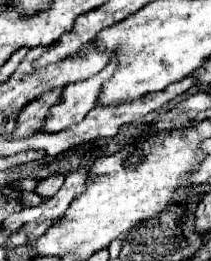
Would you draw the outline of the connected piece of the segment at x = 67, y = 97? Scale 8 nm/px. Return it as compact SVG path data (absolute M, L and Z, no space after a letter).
M112 59L94 77L66 85L64 95L62 95L62 103L50 109L50 115L40 131L56 133L56 131L66 129L72 123L80 123L86 117L86 113L96 107L100 93L102 93L102 85L114 75L116 67L118 67L118 61Z

